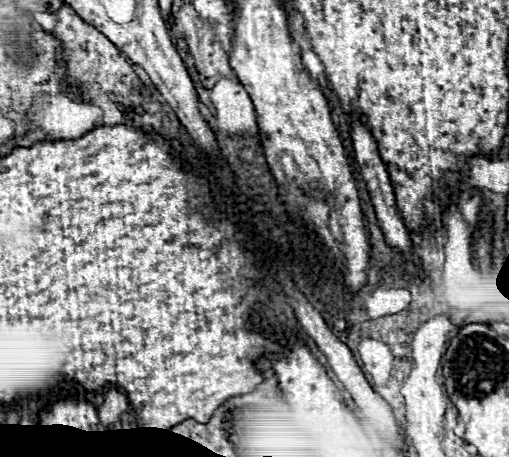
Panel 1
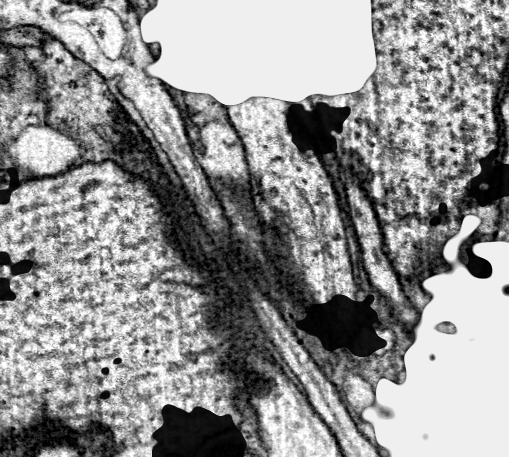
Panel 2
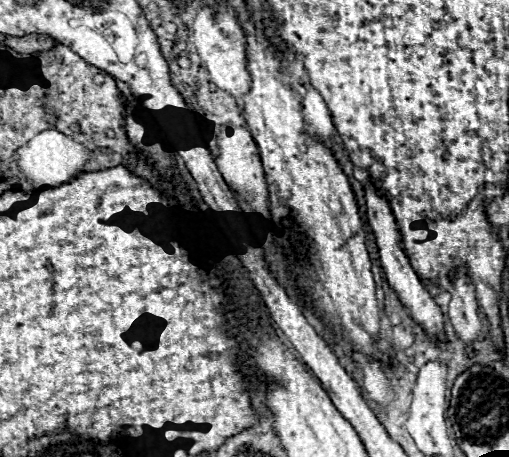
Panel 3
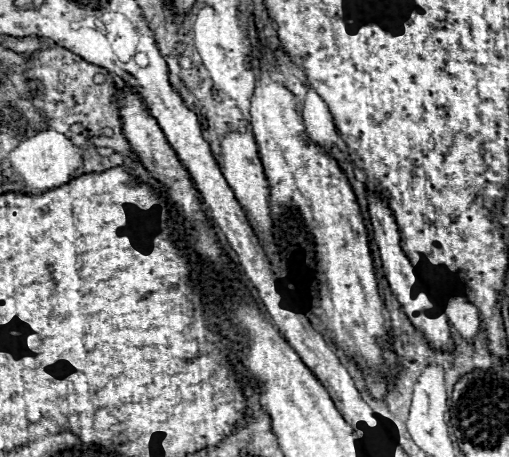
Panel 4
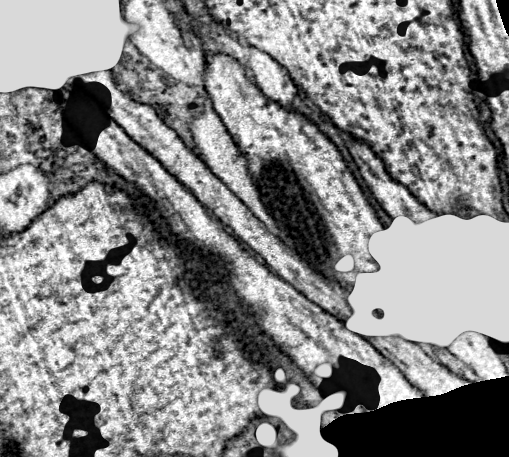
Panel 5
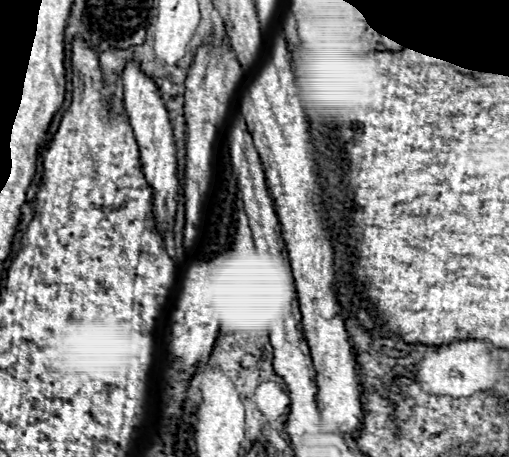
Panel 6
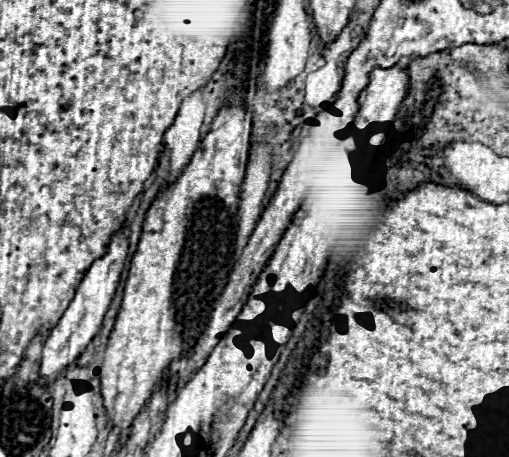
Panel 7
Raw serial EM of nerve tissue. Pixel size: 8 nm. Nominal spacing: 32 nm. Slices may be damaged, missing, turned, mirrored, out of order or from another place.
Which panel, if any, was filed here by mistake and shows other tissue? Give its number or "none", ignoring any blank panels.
none

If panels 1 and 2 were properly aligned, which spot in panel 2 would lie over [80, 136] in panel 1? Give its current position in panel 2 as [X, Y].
[67, 170]

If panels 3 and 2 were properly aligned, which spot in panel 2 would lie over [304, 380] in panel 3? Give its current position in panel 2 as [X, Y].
[284, 381]

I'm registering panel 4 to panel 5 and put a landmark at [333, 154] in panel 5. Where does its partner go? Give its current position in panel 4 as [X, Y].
[356, 213]

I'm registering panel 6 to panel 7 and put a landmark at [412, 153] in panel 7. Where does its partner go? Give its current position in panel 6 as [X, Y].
[389, 363]

